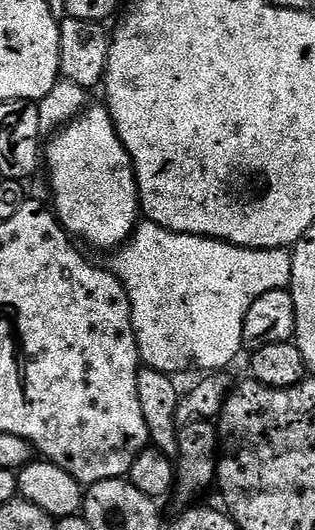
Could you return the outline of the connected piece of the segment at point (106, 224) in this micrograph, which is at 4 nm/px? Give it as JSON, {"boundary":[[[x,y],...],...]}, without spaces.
{"boundary":[[[87,105],[77,118],[67,122],[49,139],[44,150],[44,174],[45,170],[50,177],[50,194],[54,197],[53,212],[67,234],[75,239],[83,238],[88,245],[98,250],[114,252],[125,246],[140,221],[138,181],[134,175],[134,161],[124,148],[105,105]]]}

